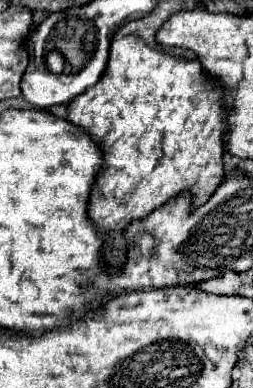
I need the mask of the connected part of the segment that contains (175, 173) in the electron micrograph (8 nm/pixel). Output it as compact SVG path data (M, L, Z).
M125 27L115 33L101 81L69 103L67 117L67 121L85 127L103 149L105 163L89 199L89 217L101 233L107 235L109 253L105 253L105 261L109 261L109 265L121 265L121 249L125 243L117 237L131 219L147 217L155 207L185 189L195 195L195 205L201 205L223 181L225 135L229 131L227 119L231 115L231 109L225 107L223 101L225 93L223 85L217 85L217 79L203 69L197 57L189 59L157 51L137 33L127 33Z

